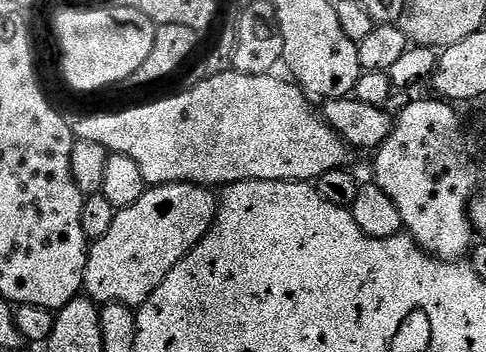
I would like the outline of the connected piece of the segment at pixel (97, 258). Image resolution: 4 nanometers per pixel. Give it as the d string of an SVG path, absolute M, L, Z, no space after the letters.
M170 182L148 188L129 208L118 211L113 228L105 236L94 239L87 251L87 267L83 277L86 297L96 304L119 302L138 308L157 292L157 288L173 272L173 268L211 230L219 210L216 195L210 189L191 182Z

